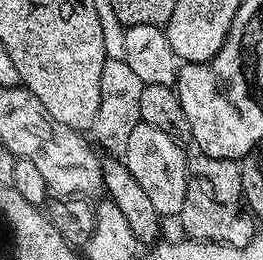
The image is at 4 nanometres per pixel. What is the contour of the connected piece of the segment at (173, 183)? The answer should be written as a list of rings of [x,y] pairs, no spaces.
[[[141,121],[129,136],[129,145],[121,156],[123,162],[127,164],[129,173],[133,173],[137,185],[141,185],[149,201],[153,201],[153,209],[157,209],[160,217],[167,217],[167,215],[179,217],[183,214],[183,202],[187,196],[187,161],[189,158],[188,152],[185,153],[183,150],[184,148],[176,139],[169,137],[169,133],[161,133],[161,129],[153,129],[153,125]]]

